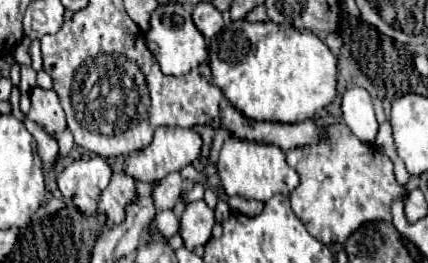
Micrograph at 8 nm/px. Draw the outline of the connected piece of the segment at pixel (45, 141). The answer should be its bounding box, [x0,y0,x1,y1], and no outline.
[25,118,59,170]

